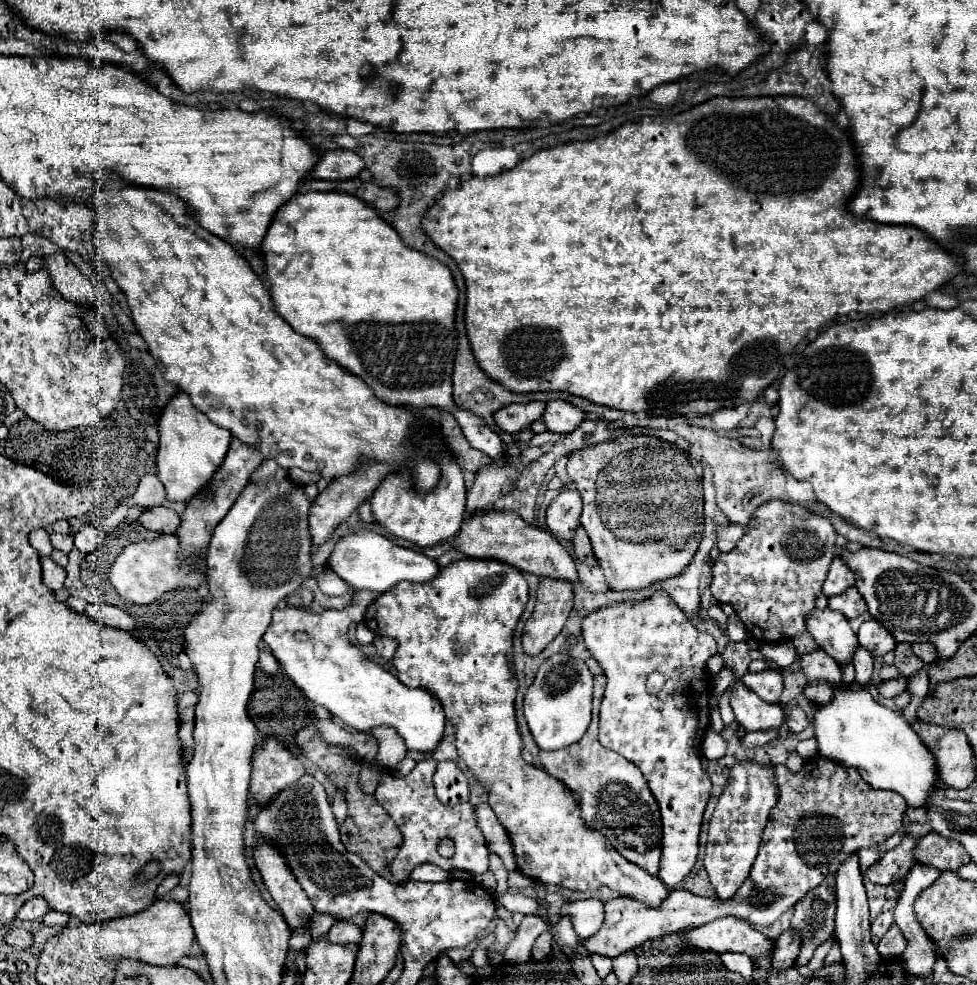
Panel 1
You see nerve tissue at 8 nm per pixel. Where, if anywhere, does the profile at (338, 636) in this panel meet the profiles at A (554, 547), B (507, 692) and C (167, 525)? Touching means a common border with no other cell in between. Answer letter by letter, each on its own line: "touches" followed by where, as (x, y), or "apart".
A: apart
B: touches (425, 690)
C: apart

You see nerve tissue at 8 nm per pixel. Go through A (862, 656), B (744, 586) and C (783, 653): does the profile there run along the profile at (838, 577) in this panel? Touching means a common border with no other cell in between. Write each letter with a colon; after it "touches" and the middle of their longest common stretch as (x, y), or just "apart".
A: apart
B: touches (828, 572)
C: apart

